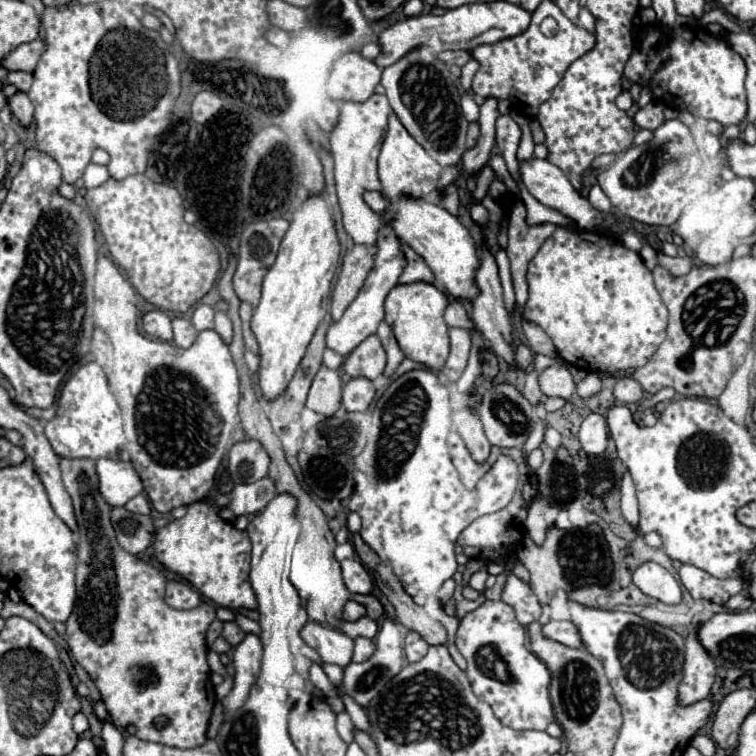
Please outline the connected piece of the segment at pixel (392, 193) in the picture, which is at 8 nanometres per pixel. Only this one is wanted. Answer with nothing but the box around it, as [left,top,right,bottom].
[378,109,442,201]

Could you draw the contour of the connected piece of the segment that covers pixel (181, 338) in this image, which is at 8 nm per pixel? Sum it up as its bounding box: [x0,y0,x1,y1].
[172,317,198,347]

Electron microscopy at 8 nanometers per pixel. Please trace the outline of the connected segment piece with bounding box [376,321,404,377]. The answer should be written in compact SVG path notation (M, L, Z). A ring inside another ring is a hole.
M386 321L380 323L376 335L380 337L380 341L382 341L382 345L384 345L384 351L386 351L386 355L388 355L388 363L386 363L384 375L386 375L386 377L392 377L394 371L398 369L398 365L404 361L404 353L400 351L400 347L398 347L398 343L396 343L396 337L394 337L394 333L392 333L392 329L388 327Z

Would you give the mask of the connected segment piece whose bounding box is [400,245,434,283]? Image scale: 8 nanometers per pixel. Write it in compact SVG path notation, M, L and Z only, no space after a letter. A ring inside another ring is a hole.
M408 245L402 247L408 259L406 269L400 275L400 283L414 283L414 281L424 281L424 283L434 283L434 275L430 271L430 267L424 263L424 259Z

